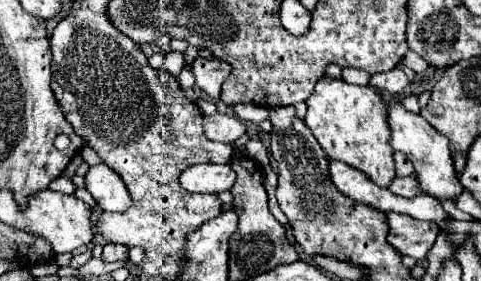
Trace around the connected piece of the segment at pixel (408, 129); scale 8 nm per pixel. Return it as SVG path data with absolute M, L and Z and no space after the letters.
M395 96L393 102L387 102L387 124L391 128L391 146L397 152L405 152L409 160L415 166L415 172L419 176L419 186L423 192L435 196L435 198L449 198L457 200L457 196L463 192L463 186L453 170L453 160L449 154L449 142L443 134L439 134L421 114L413 114L405 110L405 106L399 102L401 96Z

